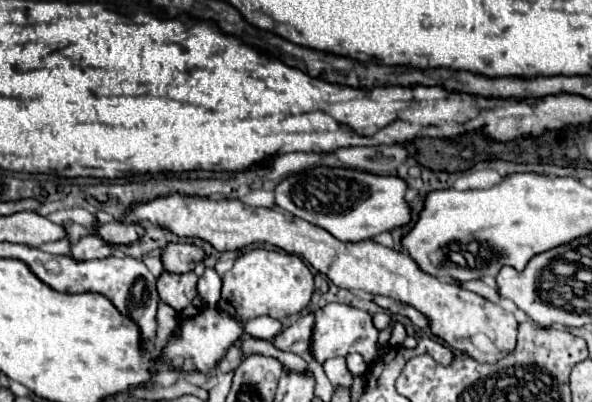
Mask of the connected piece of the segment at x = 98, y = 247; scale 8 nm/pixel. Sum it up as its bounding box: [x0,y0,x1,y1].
[70,235,114,261]

